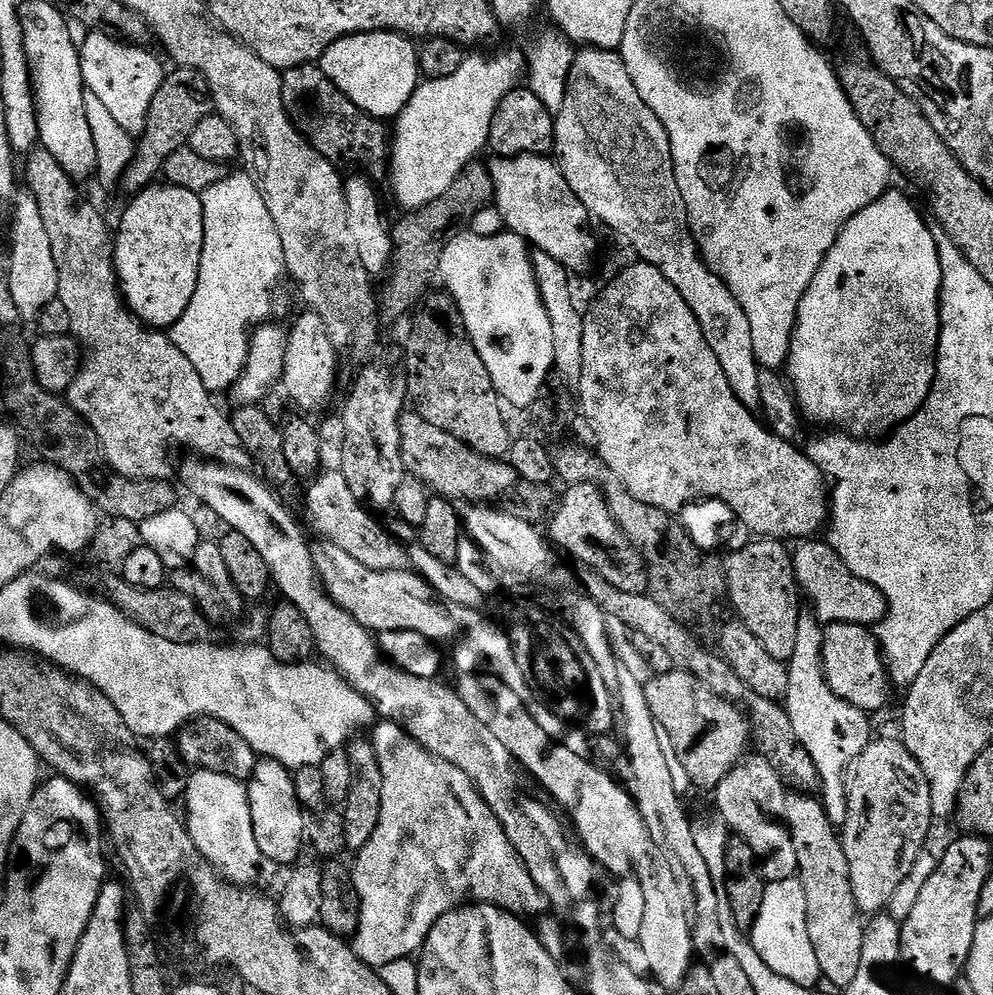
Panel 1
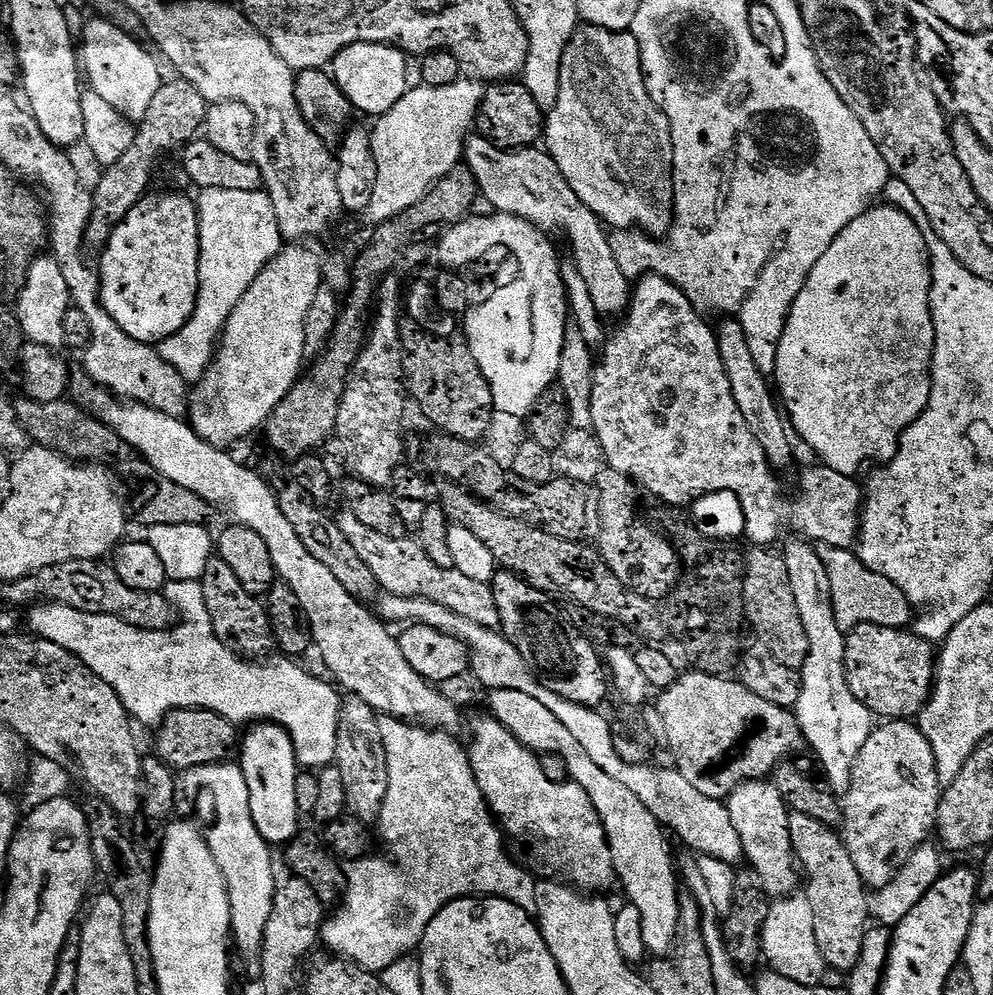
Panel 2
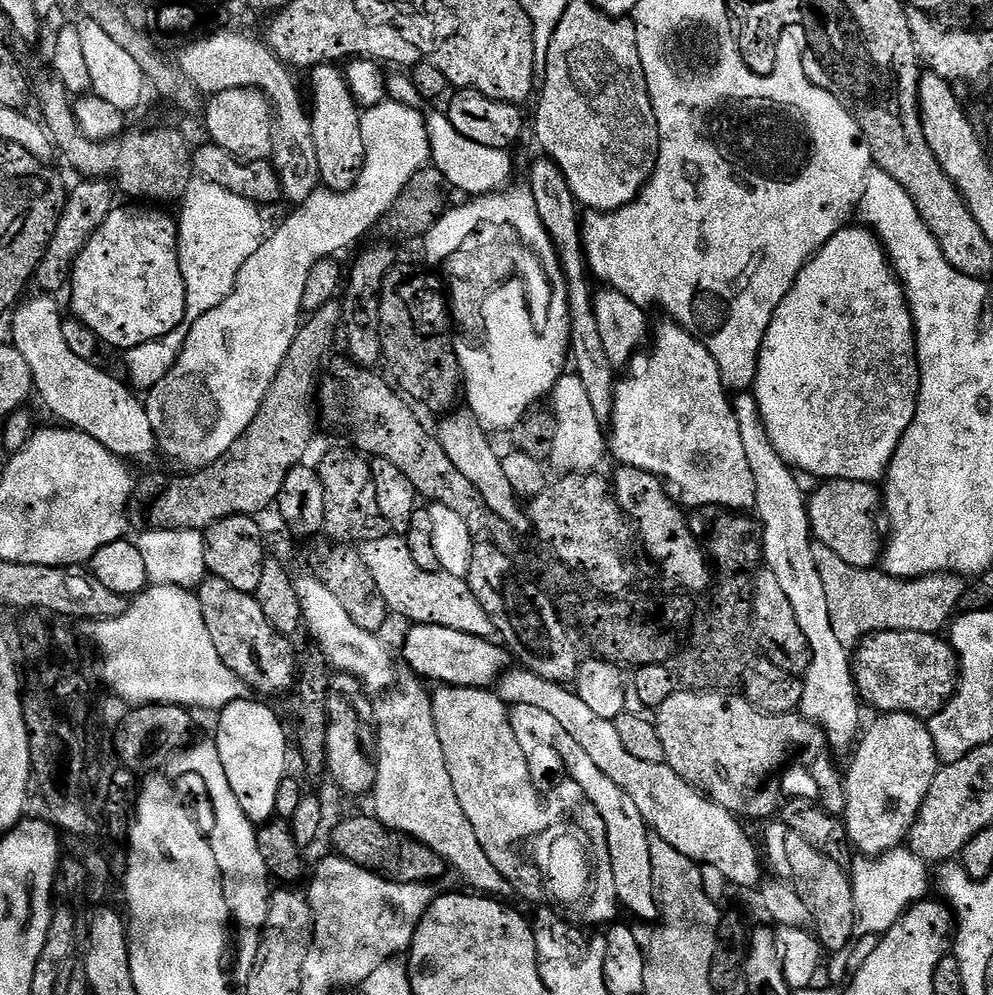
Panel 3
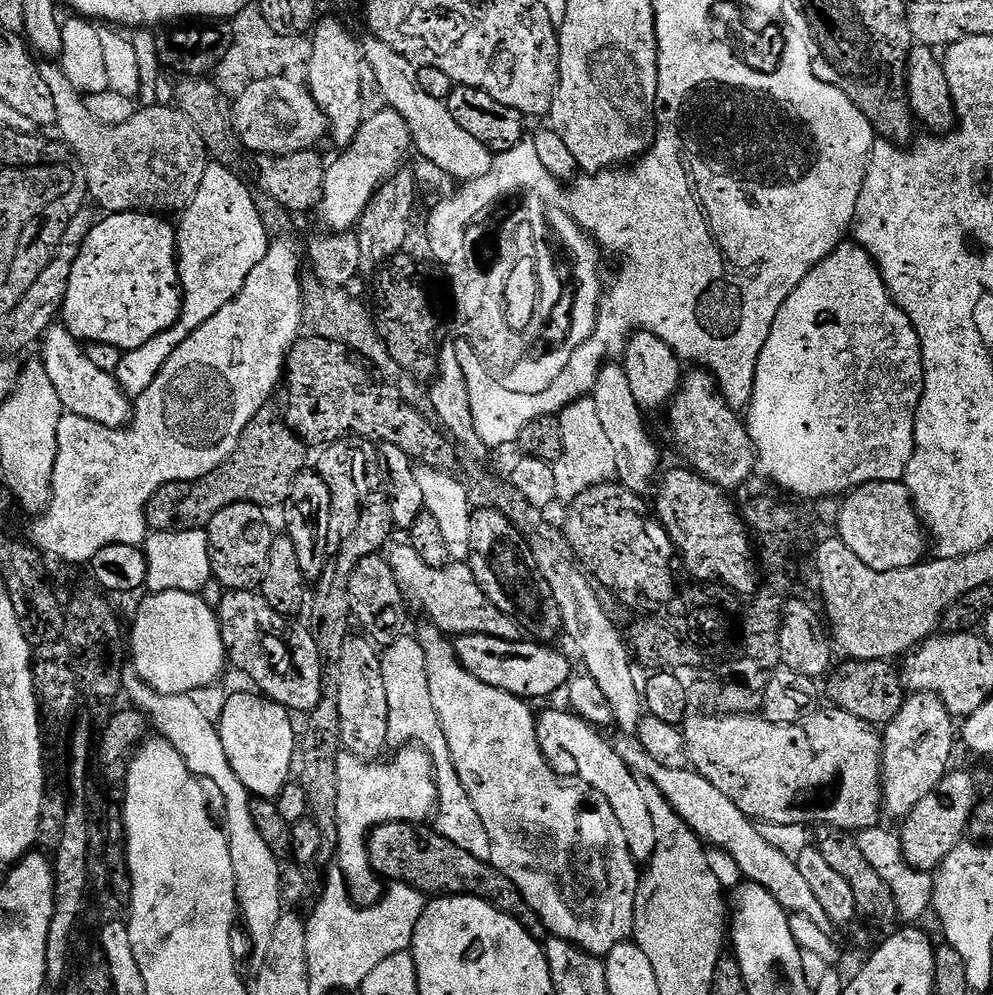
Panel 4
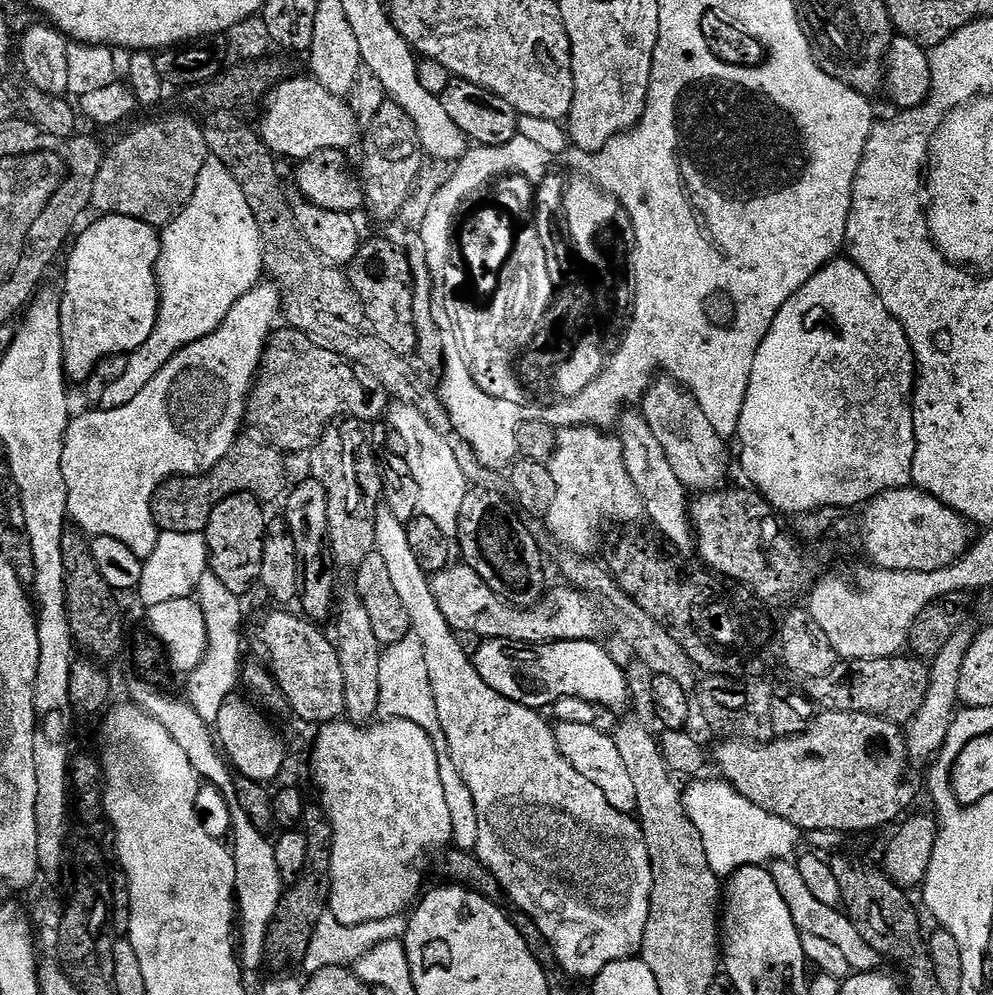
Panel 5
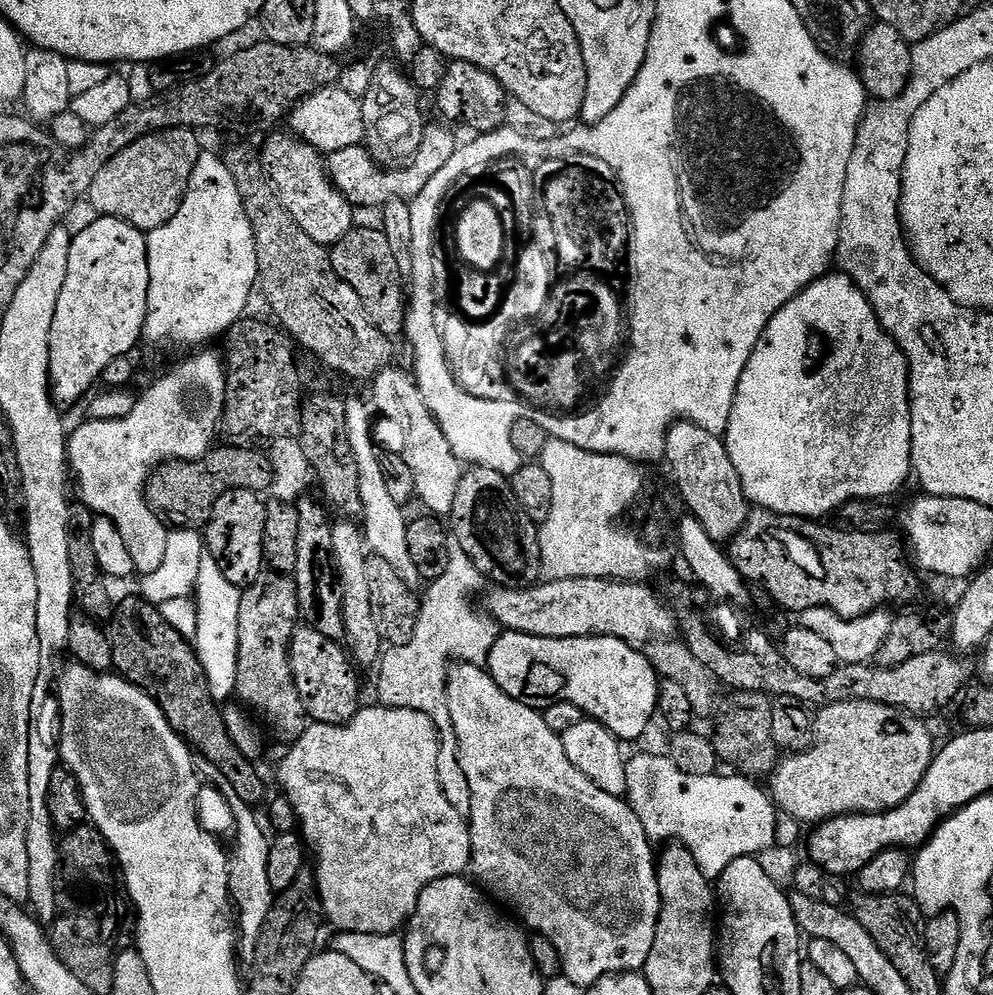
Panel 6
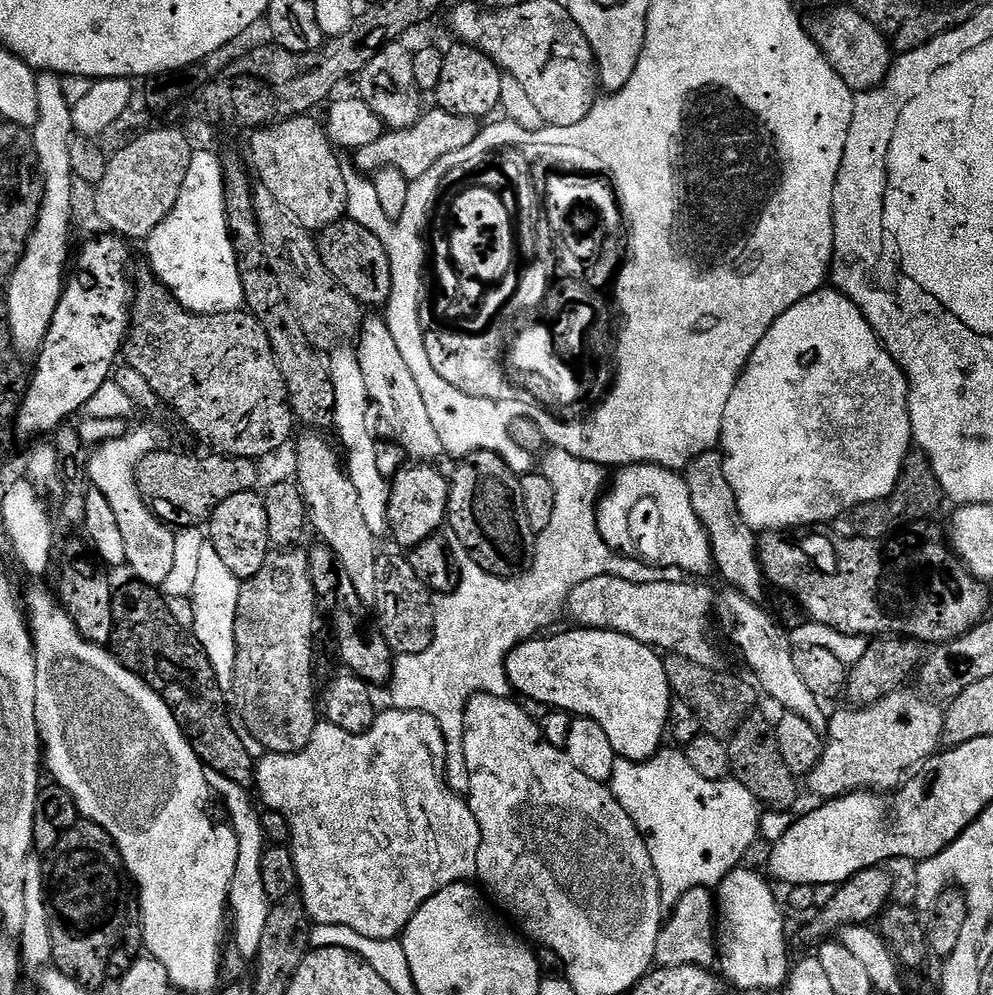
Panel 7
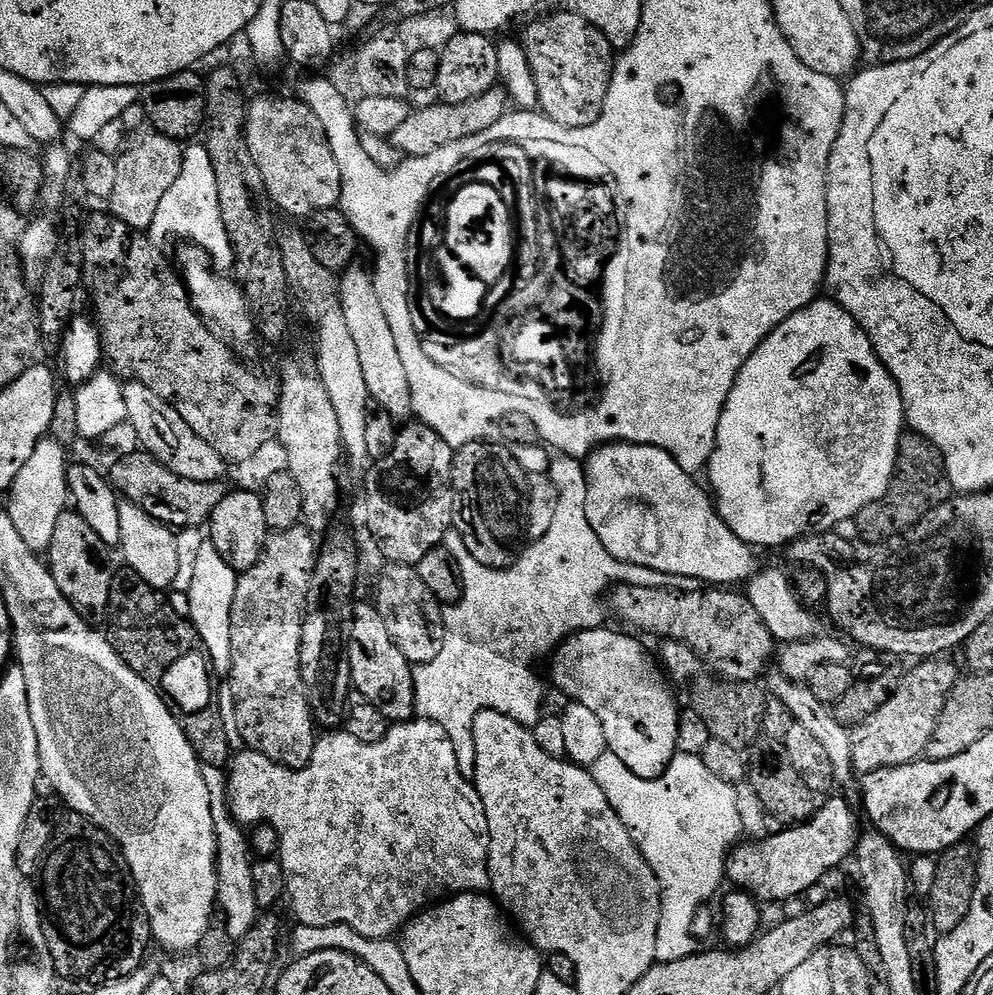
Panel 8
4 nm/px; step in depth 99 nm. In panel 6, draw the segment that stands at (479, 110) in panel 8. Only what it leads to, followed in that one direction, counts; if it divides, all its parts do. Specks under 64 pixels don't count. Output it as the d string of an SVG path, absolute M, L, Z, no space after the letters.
M440 124L434 125L433 128L432 125L425 127L422 146L418 146L416 155L407 161L406 166L396 166L391 170L381 166L364 144L329 153L326 163L333 184L356 210L360 208L380 210L393 200L411 202L416 195L422 194L422 190L426 190L426 182L430 182L430 178L434 178L434 174L438 174L438 170L442 170L446 162L450 162L458 147L455 134L450 129L443 128L448 126Z

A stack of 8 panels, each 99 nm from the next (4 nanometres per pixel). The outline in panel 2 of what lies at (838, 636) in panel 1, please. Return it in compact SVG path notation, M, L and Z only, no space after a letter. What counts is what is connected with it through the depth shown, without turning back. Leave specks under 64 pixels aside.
M860 624L847 633L844 642L844 669L850 690L858 702L885 721L911 721L919 717L932 694L934 683L933 645L915 631Z

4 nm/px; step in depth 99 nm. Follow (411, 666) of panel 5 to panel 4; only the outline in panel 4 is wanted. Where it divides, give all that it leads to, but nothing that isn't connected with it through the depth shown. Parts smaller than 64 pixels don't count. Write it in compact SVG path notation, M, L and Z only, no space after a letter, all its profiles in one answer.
M401 635L383 649L380 656L382 686L386 686L388 707L388 739L396 746L416 745L428 751L432 770L436 773L438 803L434 813L436 831L450 838L454 846L462 846L479 860L490 861L490 838L486 838L486 826L470 802L470 794L462 786L450 758L450 746L446 746L446 734L442 734L442 722L438 722L438 710L430 702L430 682L426 678L426 654L422 654L419 639Z

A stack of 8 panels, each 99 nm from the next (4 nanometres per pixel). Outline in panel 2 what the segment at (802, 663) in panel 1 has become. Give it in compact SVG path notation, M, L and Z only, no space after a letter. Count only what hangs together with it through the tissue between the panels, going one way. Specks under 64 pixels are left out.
M792 538L788 545L782 549L782 555L787 563L787 570L790 576L790 590L794 592L794 602L798 602L798 614L802 614L802 626L806 626L806 638L810 638L810 650L800 672L802 682L802 694L798 698L795 706L796 720L800 723L801 730L804 731L804 739L807 747L812 747L816 751L816 756L820 759L820 764L824 767L823 775L826 783L833 792L846 794L850 790L852 781L852 771L854 762L866 746L866 738L870 738L874 727L874 717L872 712L854 694L848 685L846 670L844 669L844 642L846 639L845 629L838 626L834 618L834 606L832 605L832 595L830 594L830 578L826 574L826 566L822 562L819 551L809 541L803 538Z

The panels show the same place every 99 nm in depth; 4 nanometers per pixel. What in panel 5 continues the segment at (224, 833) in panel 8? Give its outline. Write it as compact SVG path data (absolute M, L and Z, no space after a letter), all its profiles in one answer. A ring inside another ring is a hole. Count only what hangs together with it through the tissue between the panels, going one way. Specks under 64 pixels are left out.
M138 677L128 684L129 699L144 712L150 714L158 722L174 742L190 758L190 766L194 766L201 781L213 784L220 791L220 796L228 800L228 812L232 815L232 832L236 835L234 859L236 862L236 894L238 905L238 924L244 927L244 948L242 944L242 964L245 969L256 968L265 963L264 943L270 922L278 910L278 902L282 895L282 881L278 874L278 862L274 862L273 841L265 833L258 831L250 822L246 810L242 810L242 802L236 797L236 782L221 749L213 729L202 718L198 718L198 710L194 710L185 699L174 698L158 690L149 679ZM140 679L144 680L140 680ZM225 764L225 765L224 765ZM229 772L229 773L228 773ZM269 839L269 840L268 840ZM248 967L248 968L247 968Z

